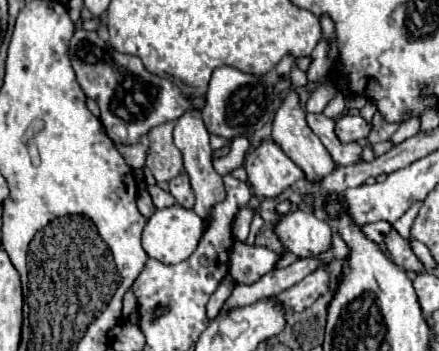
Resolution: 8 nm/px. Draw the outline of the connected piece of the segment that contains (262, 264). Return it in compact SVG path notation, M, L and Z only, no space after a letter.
M236 240L230 254L230 276L236 284L252 284L266 272L272 272L280 256L262 246L250 246Z

